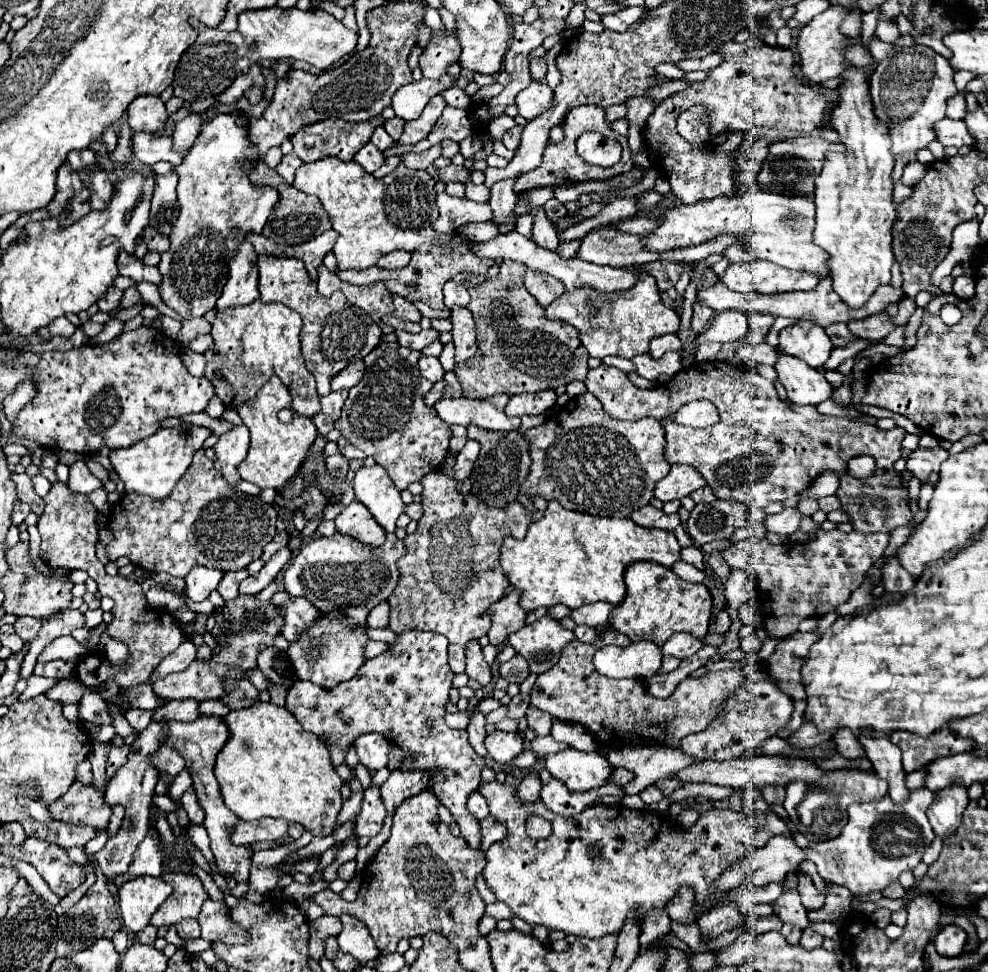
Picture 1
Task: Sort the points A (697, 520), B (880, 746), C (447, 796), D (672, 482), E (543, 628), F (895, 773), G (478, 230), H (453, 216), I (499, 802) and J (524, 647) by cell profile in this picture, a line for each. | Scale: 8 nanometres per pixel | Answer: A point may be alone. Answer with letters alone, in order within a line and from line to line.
A
B F
C
D
E J
G
H
I

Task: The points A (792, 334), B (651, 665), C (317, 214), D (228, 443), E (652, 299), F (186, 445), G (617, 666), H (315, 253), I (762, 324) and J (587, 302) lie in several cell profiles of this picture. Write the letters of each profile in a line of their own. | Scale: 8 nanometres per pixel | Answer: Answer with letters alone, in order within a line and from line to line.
A
B G
C
D
E J
F
H
I

